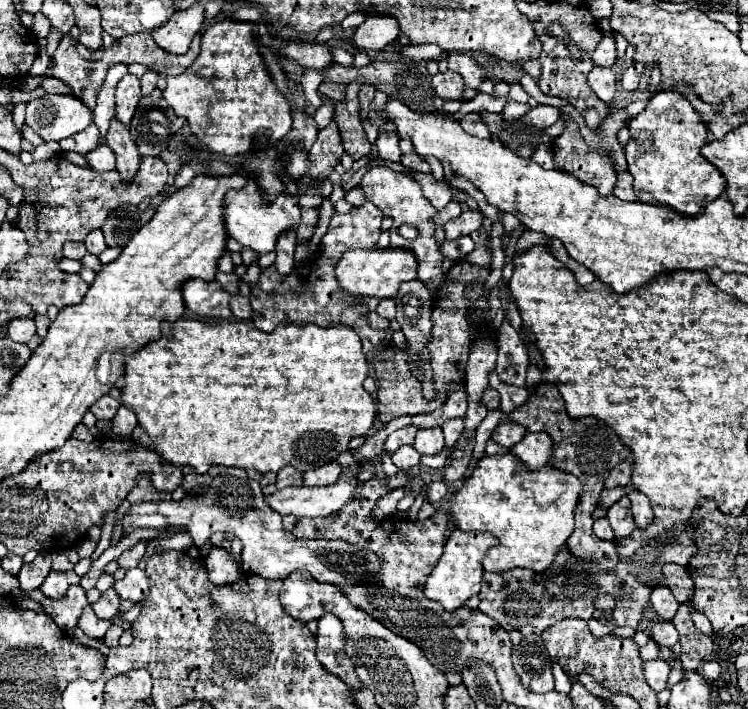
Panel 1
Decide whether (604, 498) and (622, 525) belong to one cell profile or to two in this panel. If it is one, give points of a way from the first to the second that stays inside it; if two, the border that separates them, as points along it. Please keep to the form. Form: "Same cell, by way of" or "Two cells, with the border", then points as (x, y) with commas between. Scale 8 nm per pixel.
Two cells, with the border (609, 510), (609, 507), (612, 507), (617, 501), (619, 501), (619, 499), (621, 499), (621, 497), (623, 497), (623, 495), (626, 495)

